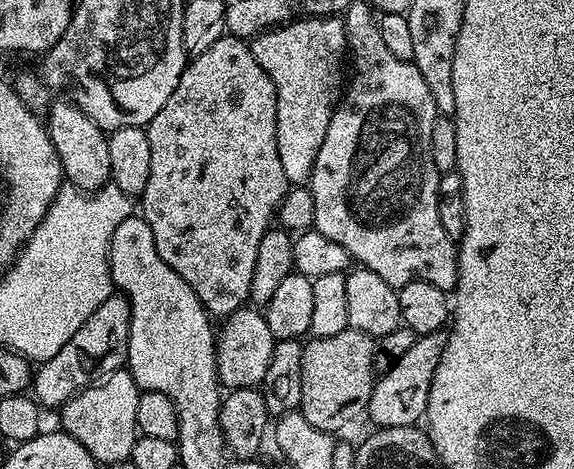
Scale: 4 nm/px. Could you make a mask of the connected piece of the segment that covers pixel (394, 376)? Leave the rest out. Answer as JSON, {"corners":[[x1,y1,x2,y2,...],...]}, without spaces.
{"corners":[[444,330,414,338,411,349,403,353,403,357,392,360,385,375,376,380,367,408,367,416,378,428,412,427,422,422,425,406,431,393,431,381,435,377,435,369,441,360,447,338]]}

